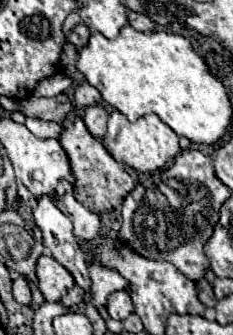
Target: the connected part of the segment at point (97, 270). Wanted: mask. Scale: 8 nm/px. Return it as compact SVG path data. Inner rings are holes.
M94 262L90 266L90 278L92 278L92 294L94 294L94 304L100 308L106 304L106 298L116 292L116 290L124 290L128 286L126 278L122 278L116 270Z

